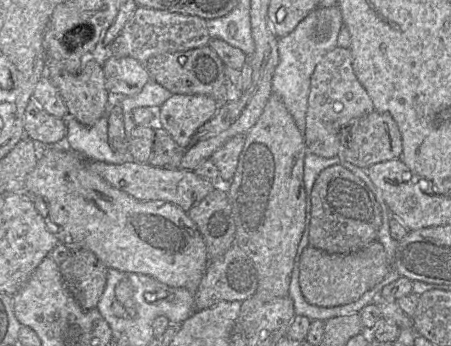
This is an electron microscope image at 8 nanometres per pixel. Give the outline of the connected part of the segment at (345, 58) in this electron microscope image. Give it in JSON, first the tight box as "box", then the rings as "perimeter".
{"box":[303,47,373,158],"perimeter":[[[335,47],[320,60],[311,75],[303,132],[307,151],[324,158],[338,156],[343,129],[351,120],[372,111],[373,103],[355,75],[350,48]]]}

